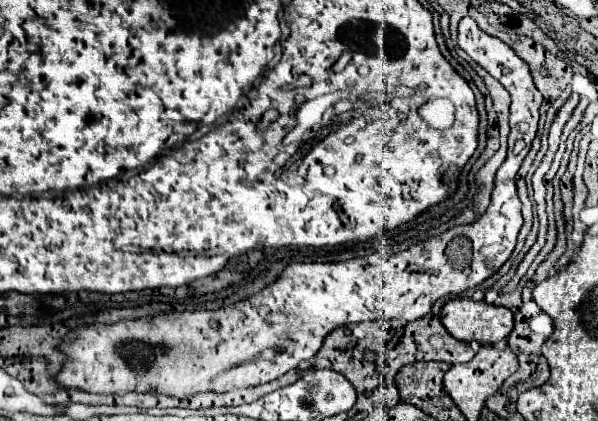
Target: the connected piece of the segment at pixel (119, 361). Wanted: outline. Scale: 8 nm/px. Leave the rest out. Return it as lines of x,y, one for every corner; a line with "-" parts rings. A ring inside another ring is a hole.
467,16
459,22
457,44
511,94
507,158
495,174
491,204
481,218
473,224
449,228
397,254
375,252
345,262
287,264
277,280
263,288
263,298
257,304
243,302
243,310
241,306
193,312
175,310
115,324
93,322
77,326
57,346
67,360
53,376
55,384
63,390
85,390
91,394
121,396
139,392
173,398
251,388
295,370
301,360
313,358
323,340
339,326
381,318
417,320
431,312
433,302
441,296
461,294
493,276
509,260
523,224
515,176
535,138
543,96
533,84
529,66
505,42
485,34
473,18
-
135,342
155,348
155,360
145,364
143,370
135,370
129,362
129,356
135,354

